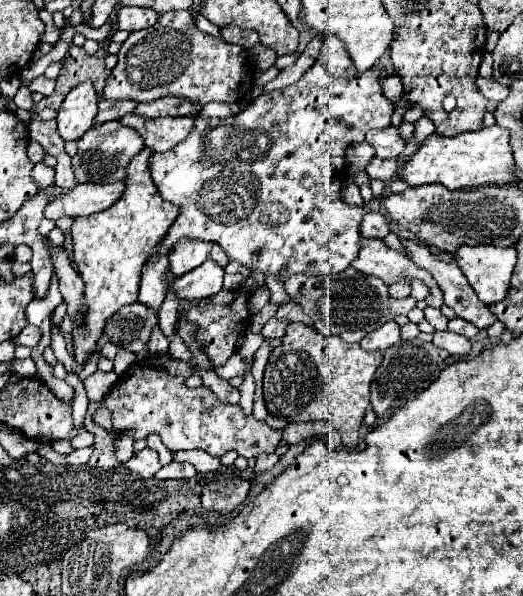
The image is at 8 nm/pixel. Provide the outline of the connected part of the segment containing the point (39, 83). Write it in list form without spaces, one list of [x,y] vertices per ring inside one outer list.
[[[37,78],[28,84],[28,89],[30,92],[39,92],[44,94],[44,96],[50,96],[54,92],[54,86],[56,82],[54,80],[48,80],[48,78]]]

